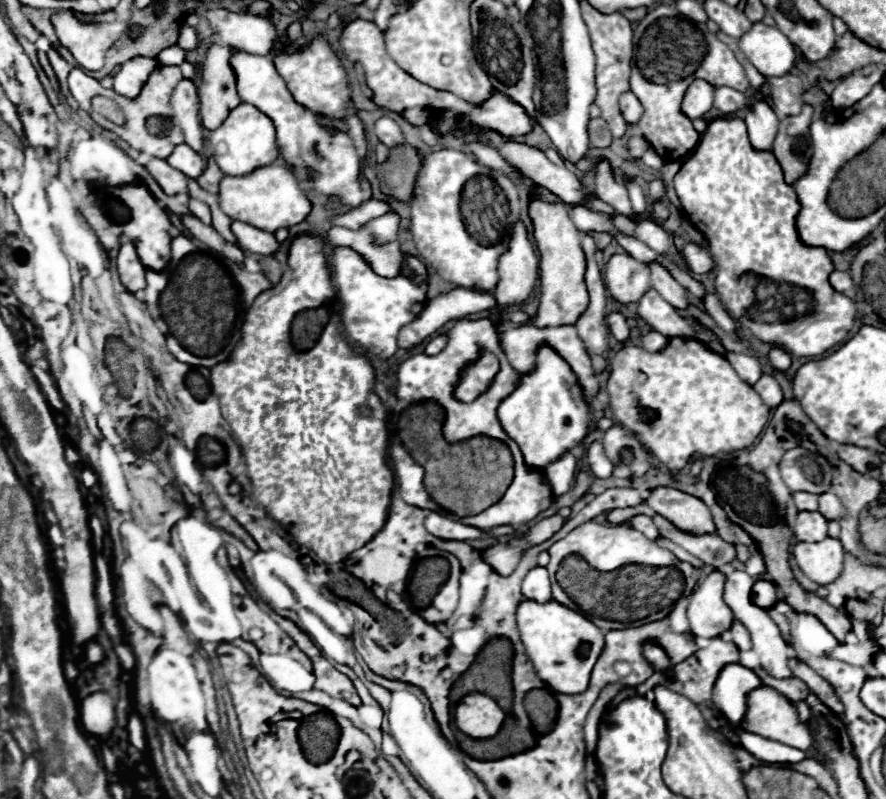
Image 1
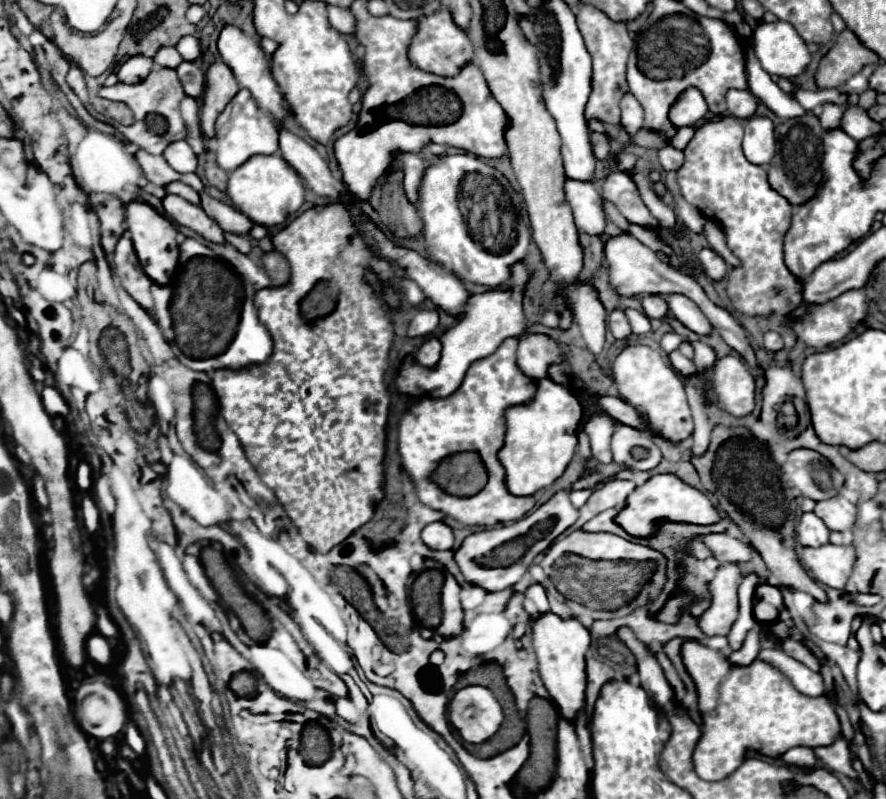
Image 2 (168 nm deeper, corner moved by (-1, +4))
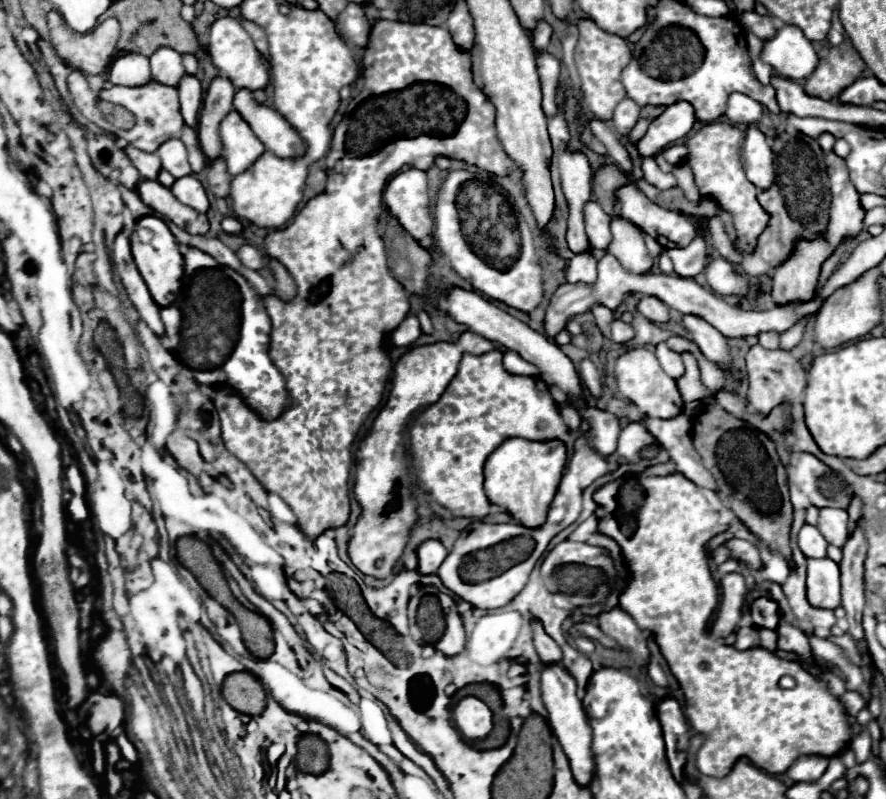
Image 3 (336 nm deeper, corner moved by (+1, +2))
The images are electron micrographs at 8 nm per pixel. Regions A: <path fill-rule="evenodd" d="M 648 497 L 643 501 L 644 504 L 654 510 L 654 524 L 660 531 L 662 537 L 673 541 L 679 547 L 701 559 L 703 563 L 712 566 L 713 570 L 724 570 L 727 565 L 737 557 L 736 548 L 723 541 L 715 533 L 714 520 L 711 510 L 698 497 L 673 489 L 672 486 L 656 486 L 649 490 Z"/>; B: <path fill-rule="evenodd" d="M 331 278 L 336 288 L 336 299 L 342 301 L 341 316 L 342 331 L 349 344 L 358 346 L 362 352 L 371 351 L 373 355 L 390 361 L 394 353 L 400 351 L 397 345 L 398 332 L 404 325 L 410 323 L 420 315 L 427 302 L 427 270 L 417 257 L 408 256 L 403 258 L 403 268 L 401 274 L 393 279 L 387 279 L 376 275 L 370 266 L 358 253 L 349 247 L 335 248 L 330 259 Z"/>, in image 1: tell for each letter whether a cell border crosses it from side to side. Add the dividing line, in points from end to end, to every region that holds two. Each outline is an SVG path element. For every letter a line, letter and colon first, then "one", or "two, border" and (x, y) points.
A: two, border (655, 514), (657, 513), (667, 518), (680, 529), (688, 532), (714, 533)
B: one

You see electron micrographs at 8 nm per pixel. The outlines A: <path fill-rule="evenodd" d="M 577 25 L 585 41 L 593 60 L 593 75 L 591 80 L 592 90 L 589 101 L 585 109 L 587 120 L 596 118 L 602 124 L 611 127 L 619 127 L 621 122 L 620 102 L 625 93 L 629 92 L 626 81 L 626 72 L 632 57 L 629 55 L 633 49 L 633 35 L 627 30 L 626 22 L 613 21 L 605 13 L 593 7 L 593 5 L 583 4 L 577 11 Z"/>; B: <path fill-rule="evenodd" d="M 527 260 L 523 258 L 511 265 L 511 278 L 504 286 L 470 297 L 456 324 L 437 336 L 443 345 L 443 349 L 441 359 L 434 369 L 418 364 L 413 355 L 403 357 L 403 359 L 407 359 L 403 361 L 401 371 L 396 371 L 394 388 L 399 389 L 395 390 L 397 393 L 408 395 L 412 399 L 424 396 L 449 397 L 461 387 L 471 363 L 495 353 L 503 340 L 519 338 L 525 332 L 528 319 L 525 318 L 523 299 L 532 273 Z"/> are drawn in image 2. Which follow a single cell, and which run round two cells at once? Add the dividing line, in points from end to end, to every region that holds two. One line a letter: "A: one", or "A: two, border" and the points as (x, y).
A: one
B: one

